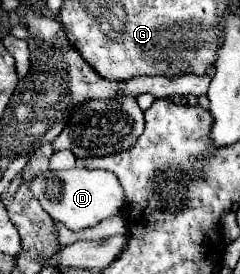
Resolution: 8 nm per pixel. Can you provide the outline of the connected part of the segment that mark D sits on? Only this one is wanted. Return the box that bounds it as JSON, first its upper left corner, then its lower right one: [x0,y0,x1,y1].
[30,169,126,231]

